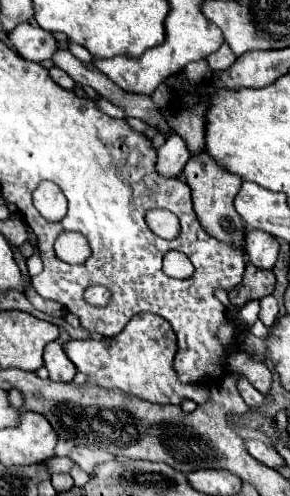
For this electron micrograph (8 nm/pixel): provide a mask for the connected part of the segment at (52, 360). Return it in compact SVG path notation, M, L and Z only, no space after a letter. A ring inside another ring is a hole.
M49 342L45 346L45 368L49 370L49 378L53 382L71 382L73 376L77 374L77 368L73 366L73 362L67 358L63 344Z

